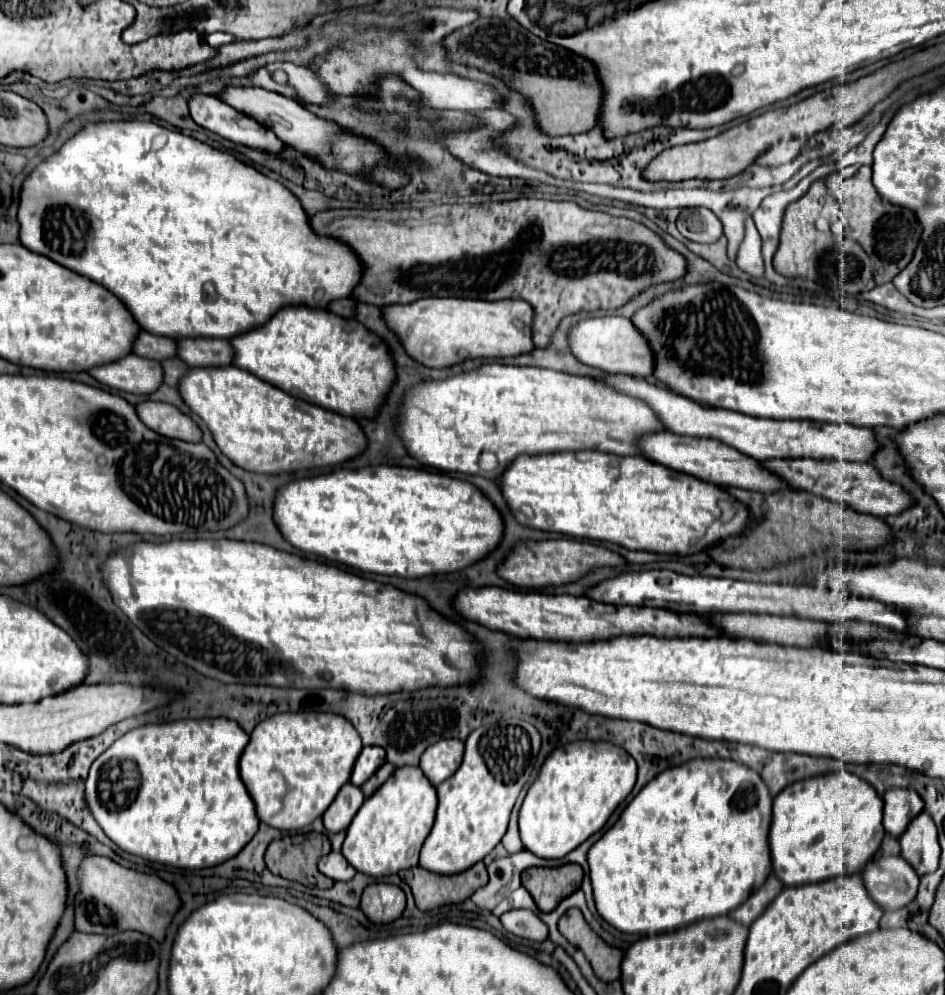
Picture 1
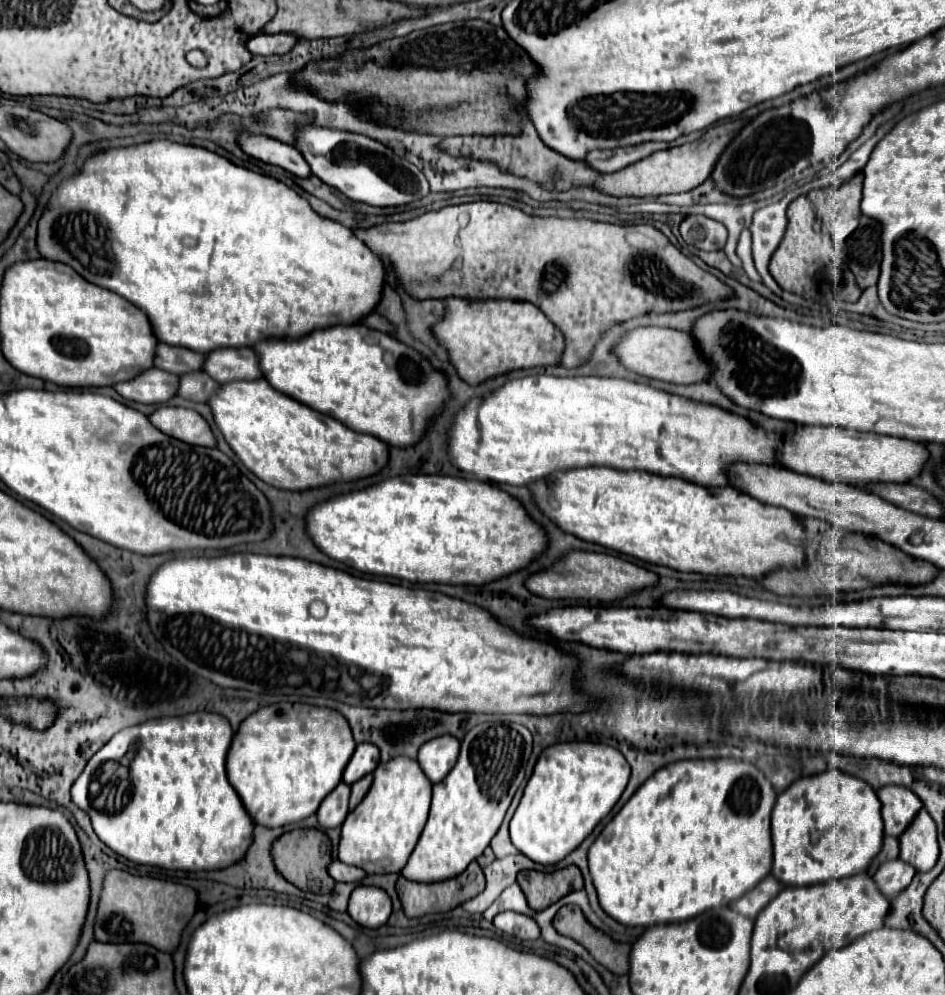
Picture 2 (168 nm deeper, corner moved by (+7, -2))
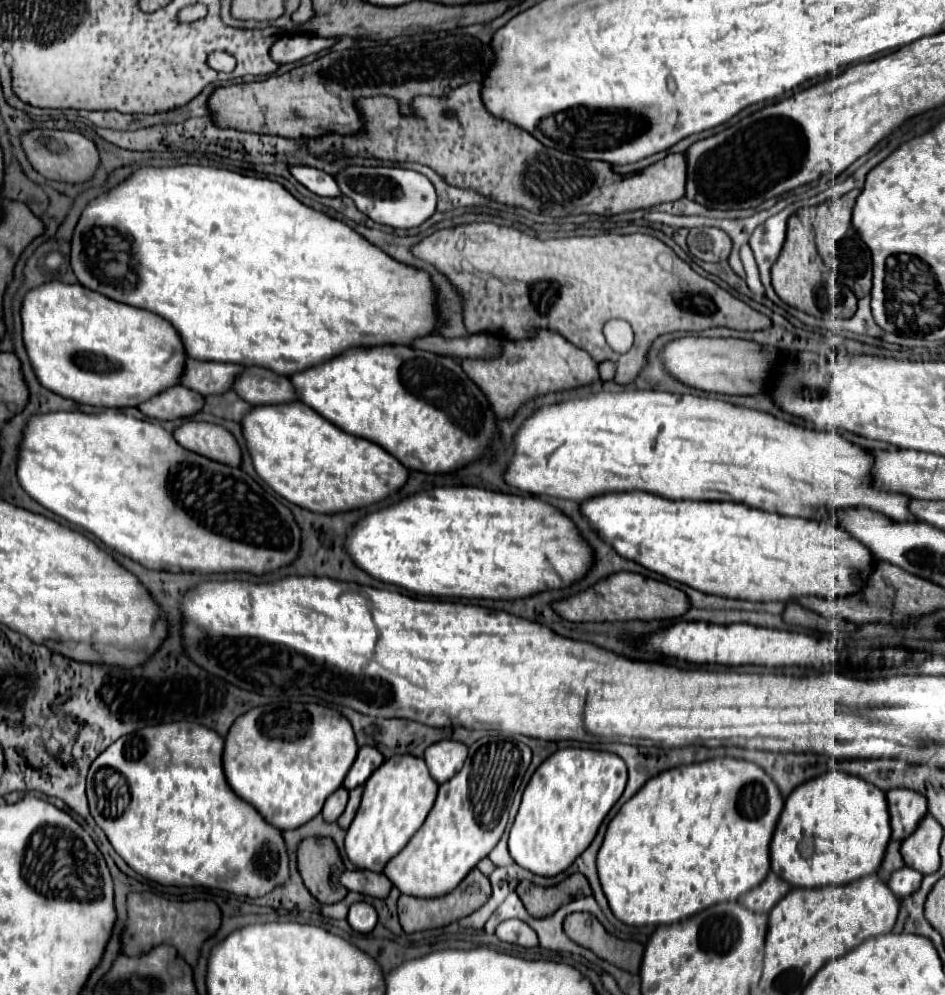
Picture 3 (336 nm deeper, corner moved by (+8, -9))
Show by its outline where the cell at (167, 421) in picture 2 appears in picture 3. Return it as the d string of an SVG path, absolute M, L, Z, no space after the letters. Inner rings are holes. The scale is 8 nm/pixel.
M188 421L174 431L174 439L188 451L206 455L218 463L226 463L230 467L242 465L242 451L238 441L228 429L220 425Z

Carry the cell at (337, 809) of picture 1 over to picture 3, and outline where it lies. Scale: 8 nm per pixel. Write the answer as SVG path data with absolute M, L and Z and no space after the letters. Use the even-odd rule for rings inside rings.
M340 787L338 791L334 791L326 803L324 803L324 809L322 809L322 815L326 821L336 821L344 809L346 809L346 803L348 803L348 791L344 787Z

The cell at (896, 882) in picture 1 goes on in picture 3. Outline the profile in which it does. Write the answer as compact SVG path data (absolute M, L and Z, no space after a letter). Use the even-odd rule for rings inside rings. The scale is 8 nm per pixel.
M904 867L904 869L898 869L898 871L892 875L888 887L892 889L892 893L894 893L896 897L902 899L902 897L908 897L908 895L912 895L914 891L918 891L920 883L922 883L922 873L914 871L914 869L910 869L910 867Z

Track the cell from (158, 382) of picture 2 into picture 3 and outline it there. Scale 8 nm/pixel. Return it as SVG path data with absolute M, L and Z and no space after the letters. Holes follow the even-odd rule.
M170 387L164 393L148 399L138 405L138 409L158 421L176 421L182 417L196 415L204 407L204 395L188 389L188 387Z

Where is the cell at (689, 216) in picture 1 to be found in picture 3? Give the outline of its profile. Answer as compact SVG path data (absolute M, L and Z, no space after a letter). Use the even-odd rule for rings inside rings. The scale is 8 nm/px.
M696 227L688 233L690 253L702 261L724 261L730 255L730 237L716 227Z

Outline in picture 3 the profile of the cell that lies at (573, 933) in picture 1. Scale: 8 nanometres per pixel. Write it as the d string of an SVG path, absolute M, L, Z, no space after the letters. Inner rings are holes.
M572 913L564 921L566 935L578 945L592 949L598 957L626 969L630 973L640 971L644 945L638 941L620 941L610 935L592 913Z

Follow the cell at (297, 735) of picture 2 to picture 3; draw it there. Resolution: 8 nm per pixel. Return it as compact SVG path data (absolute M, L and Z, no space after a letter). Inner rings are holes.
M260 705L240 715L224 745L224 773L238 797L254 805L278 829L296 829L320 811L356 759L356 737L350 721L336 709L304 705Z

